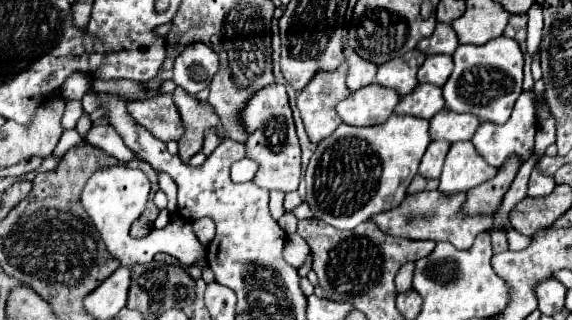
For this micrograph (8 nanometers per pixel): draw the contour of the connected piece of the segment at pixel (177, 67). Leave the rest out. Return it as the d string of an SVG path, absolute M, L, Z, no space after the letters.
M204 43L188 45L174 61L174 83L186 93L196 95L210 87L210 79L218 71L218 55Z

